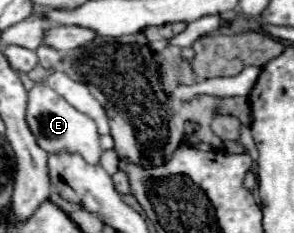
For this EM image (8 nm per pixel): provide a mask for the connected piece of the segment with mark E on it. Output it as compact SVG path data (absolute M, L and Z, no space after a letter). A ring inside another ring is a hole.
M39 83L29 91L29 105L27 105L27 123L31 131L35 133L39 145L47 153L61 153L61 151L71 151L83 155L87 163L97 165L101 157L101 147L99 147L99 133L97 125L91 117L83 115L75 107L71 107L61 95L57 95L51 87Z

